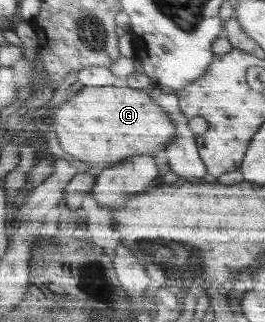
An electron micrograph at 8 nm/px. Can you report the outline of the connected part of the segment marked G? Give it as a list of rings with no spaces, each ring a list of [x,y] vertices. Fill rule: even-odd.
[[[122,83],[100,88],[84,87],[76,95],[71,95],[60,108],[53,118],[61,147],[65,153],[96,169],[108,169],[113,166],[113,160],[121,162],[135,154],[157,154],[161,146],[177,137],[177,124],[154,102],[149,91],[133,89]]]

